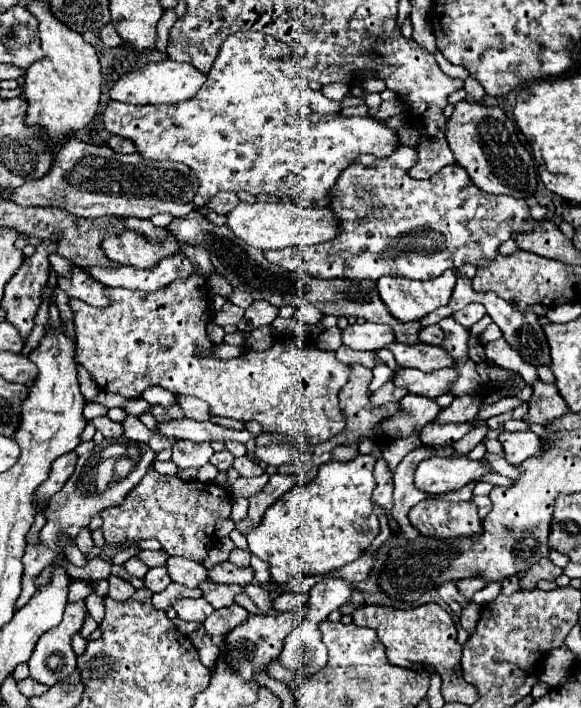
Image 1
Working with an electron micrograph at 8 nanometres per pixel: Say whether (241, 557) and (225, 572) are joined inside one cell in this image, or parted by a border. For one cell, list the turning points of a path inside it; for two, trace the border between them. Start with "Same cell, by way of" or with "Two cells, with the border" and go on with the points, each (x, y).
Two cells, with the border (228, 561), (232, 562), (235, 566), (240, 566), (241, 568), (250, 567)

